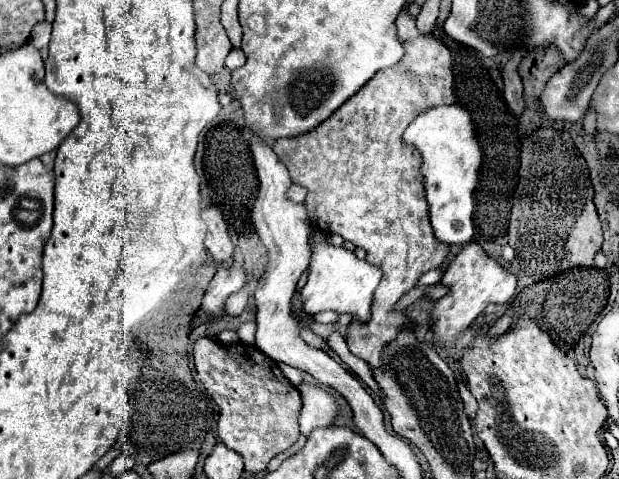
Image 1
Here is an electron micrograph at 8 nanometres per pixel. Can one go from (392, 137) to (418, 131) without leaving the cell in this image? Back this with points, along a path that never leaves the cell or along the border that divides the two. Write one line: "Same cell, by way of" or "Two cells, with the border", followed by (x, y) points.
Two cells, with the border (424, 186), (421, 176), (421, 153), (412, 144), (405, 144), (403, 134), (410, 126), (410, 123), (425, 110), (442, 105), (451, 105), (455, 102)

